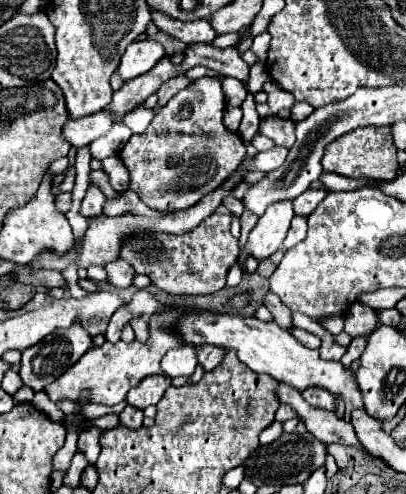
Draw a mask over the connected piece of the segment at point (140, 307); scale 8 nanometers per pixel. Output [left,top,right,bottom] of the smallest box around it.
[105,290,159,342]

